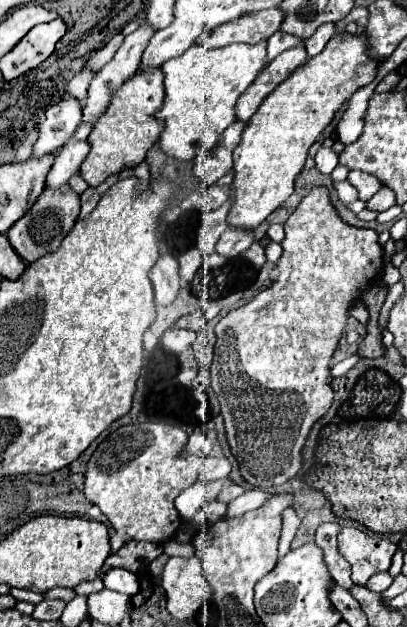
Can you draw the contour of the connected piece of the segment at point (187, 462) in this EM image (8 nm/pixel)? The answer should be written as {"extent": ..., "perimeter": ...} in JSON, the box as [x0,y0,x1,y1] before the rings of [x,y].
{"extent":[84,422,204,544],"perimeter":[[[170,422],[128,424],[110,432],[88,462],[84,482],[86,498],[100,506],[114,528],[126,528],[132,540],[166,544],[182,526],[174,500],[184,488],[196,482],[204,462],[198,456],[182,454],[186,442],[188,434]]]}

